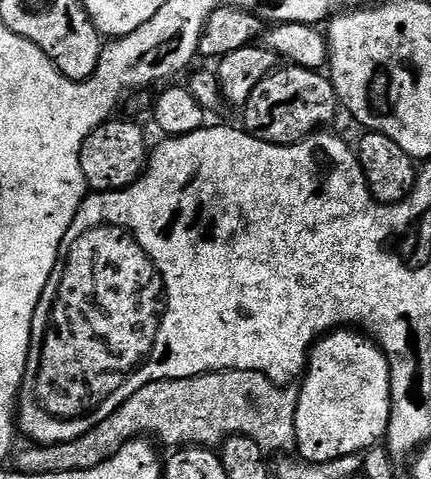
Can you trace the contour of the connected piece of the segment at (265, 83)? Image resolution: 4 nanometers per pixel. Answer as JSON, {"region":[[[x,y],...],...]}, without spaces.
{"region":[[[294,65],[284,67],[284,71],[283,68],[276,69],[269,77],[262,79],[253,89],[253,93],[249,93],[247,104],[241,108],[241,115],[243,115],[241,127],[248,135],[257,137],[266,143],[290,145],[326,128],[323,126],[334,121],[335,110],[340,110],[341,104],[338,95],[335,93],[335,87],[326,74],[320,73],[318,70]]]}

